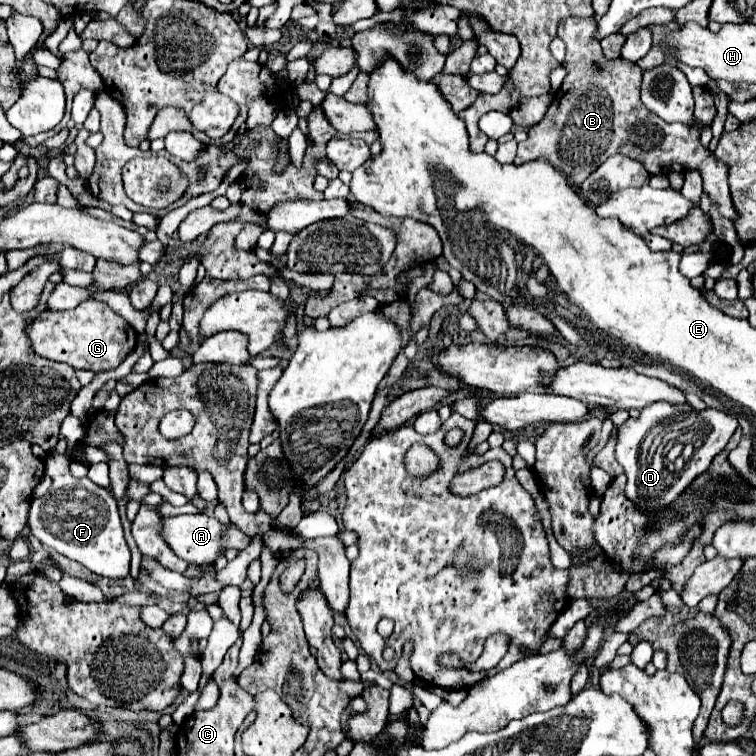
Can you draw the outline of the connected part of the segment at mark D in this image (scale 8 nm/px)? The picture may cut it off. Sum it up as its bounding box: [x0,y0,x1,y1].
[616,402,738,510]

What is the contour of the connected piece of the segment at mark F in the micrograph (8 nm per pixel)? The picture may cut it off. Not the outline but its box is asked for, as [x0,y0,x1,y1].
[28,454,130,580]

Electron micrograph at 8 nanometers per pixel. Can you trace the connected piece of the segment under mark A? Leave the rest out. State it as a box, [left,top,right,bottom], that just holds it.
[162,514,250,564]

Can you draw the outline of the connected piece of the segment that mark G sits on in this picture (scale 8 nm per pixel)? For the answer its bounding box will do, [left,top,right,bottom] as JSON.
[26,300,138,372]

